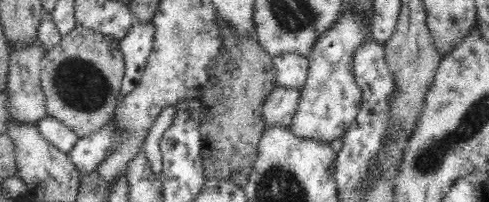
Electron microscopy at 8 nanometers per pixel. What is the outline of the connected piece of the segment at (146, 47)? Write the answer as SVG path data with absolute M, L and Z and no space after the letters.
M134 21L119 42L125 59L125 75L121 84L122 95L132 93L140 84L152 53L155 27L153 22Z

